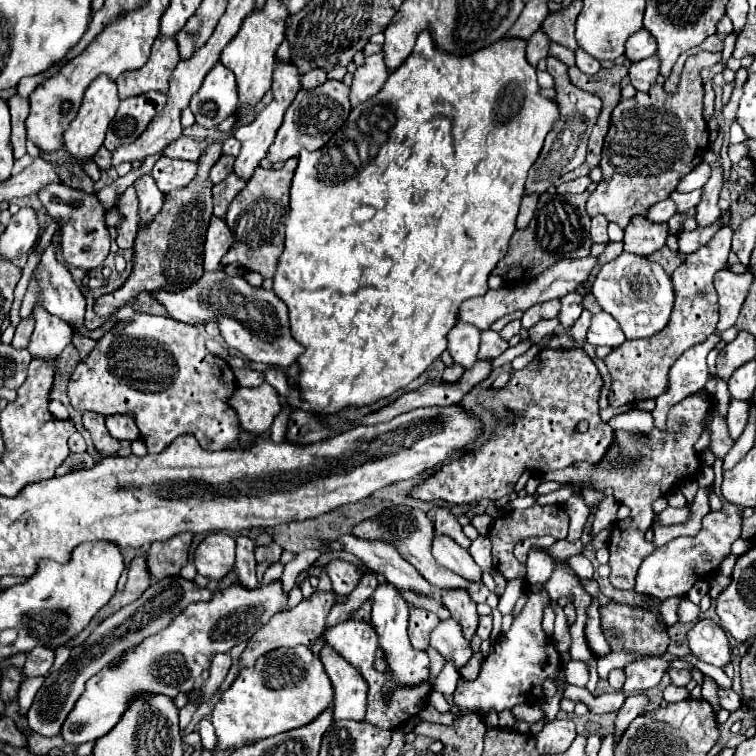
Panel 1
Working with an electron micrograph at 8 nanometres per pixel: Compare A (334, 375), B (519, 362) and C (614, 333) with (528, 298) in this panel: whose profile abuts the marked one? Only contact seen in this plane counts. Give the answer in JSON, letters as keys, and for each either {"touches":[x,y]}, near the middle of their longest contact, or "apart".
{"A":{"touches":[465,300]},"B":"apart","C":"apart"}

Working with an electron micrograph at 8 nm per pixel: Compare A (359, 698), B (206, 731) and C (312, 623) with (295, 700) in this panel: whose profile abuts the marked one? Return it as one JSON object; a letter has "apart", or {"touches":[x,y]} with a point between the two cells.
{"A":{"touches":[328,677]},"B":{"touches":[214,732]},"C":{"touches":[273,649]}}

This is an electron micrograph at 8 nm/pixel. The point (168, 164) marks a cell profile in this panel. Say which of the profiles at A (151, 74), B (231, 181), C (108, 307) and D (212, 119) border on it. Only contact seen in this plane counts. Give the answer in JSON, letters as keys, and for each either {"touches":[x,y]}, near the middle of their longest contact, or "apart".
{"A":"apart","B":"apart","C":{"touches":[188,182]},"D":"apart"}

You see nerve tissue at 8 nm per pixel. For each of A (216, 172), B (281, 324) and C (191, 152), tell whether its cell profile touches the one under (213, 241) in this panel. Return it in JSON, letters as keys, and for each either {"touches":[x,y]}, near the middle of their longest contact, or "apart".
{"A":"apart","B":{"touches":[212,270]},"C":"apart"}

